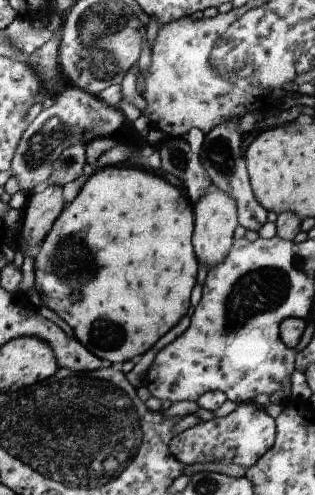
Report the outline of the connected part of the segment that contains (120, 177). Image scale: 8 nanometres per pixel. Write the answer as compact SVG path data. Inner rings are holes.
M112 166L100 170L95 170L94 174L88 178L82 191L74 198L68 208L64 209L60 217L55 221L49 234L43 241L43 246L35 257L34 273L36 275L33 295L39 305L44 305L54 311L70 328L74 331L75 339L79 341L87 350L98 358L105 360L107 364L116 362L125 363L135 356L144 355L172 328L180 322L184 314L188 314L190 306L190 292L196 286L196 272L198 272L198 260L192 248L192 232L194 224L192 222L193 208L190 208L188 200L168 182L162 178L136 170L130 166ZM72 290L80 290L84 298L80 298L76 304L70 302Z

